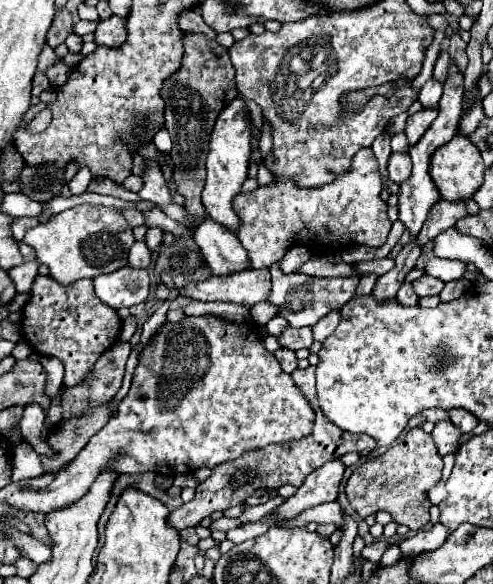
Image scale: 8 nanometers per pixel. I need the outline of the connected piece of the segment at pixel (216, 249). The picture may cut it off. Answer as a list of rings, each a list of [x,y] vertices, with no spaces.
[[[210,218],[196,226],[194,242],[200,246],[206,264],[212,268],[212,274],[228,276],[246,270],[250,264],[240,240]]]

